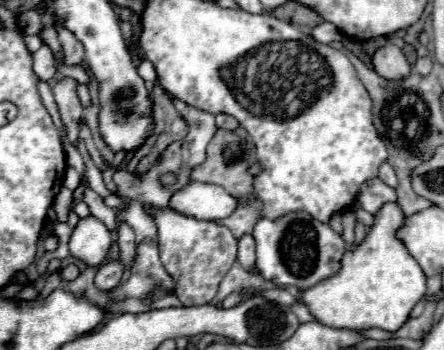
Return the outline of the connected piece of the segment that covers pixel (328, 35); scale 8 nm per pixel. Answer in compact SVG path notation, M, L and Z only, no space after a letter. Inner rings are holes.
M321 23L309 29L309 35L317 39L319 43L331 43L331 41L341 41L341 33L333 27L333 23Z

